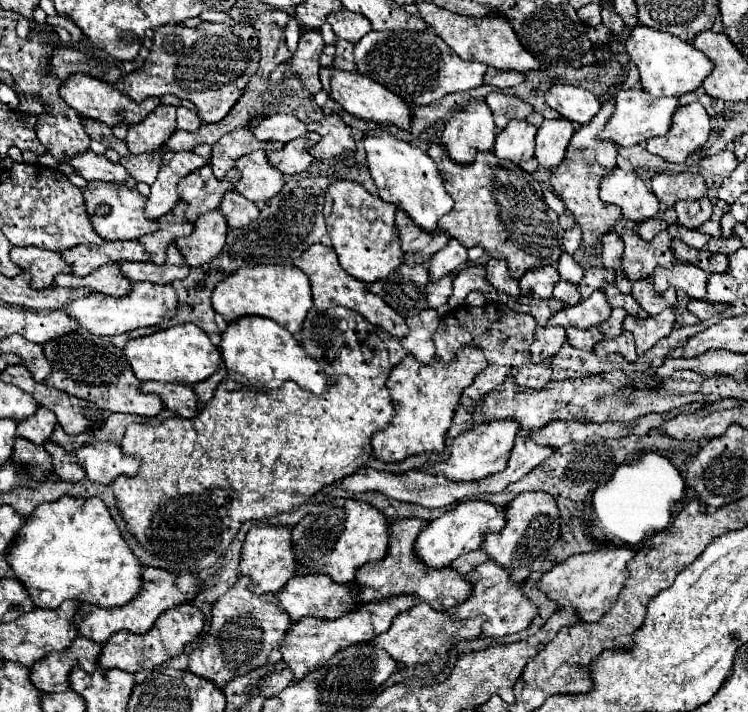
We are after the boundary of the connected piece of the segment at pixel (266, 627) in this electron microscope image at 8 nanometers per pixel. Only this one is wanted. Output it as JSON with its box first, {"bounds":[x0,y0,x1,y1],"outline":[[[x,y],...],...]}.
{"bounds":[187,577,291,689],"outline":[[[239,577],[237,583],[215,601],[211,609],[209,635],[203,635],[201,645],[193,647],[189,653],[187,671],[219,685],[219,689],[223,689],[231,679],[257,669],[257,665],[279,663],[279,641],[291,625],[289,615],[281,611],[275,595],[255,595],[247,585],[249,577]]]}

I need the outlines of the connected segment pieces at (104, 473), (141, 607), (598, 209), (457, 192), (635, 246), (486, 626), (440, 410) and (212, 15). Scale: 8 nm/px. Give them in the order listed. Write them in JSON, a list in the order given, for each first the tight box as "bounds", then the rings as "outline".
[{"bounds":[77,443,139,485],"outline":[[[95,443],[77,449],[77,461],[87,473],[87,479],[99,485],[109,485],[117,477],[133,477],[139,471],[139,461],[123,457],[117,443]]]},{"bounds":[73,567,199,645],"outline":[[[145,567],[143,569],[143,589],[139,591],[139,597],[133,597],[127,605],[121,605],[115,609],[101,609],[97,605],[79,605],[79,609],[73,617],[73,623],[81,637],[87,637],[87,639],[103,645],[117,631],[131,631],[131,633],[149,631],[163,611],[191,601],[197,591],[199,591],[199,581],[189,573],[173,575],[163,569]]]},{"bounds":[551,97,621,255],"outline":[[[607,97],[607,101],[603,101],[603,107],[597,113],[597,117],[591,123],[581,125],[581,129],[571,137],[563,163],[559,165],[559,169],[555,169],[551,173],[553,193],[565,203],[567,211],[571,211],[575,215],[575,221],[577,221],[579,229],[583,231],[581,249],[583,249],[585,255],[595,255],[595,245],[599,245],[601,237],[605,233],[611,233],[615,229],[617,221],[621,219],[619,207],[603,203],[599,199],[601,179],[607,177],[617,167],[617,147],[611,141],[599,141],[597,139],[599,131],[605,127],[613,109],[615,109],[615,101],[613,101],[613,97]]]},{"bounds":[427,143,563,279],"outline":[[[439,143],[429,145],[427,153],[437,163],[443,185],[455,201],[451,213],[439,221],[443,233],[455,237],[465,247],[481,245],[491,257],[503,259],[515,279],[529,269],[557,265],[563,253],[563,229],[559,227],[559,215],[547,207],[543,189],[531,173],[495,157],[493,151],[477,153],[471,165],[453,163]]]},{"bounds":[621,229,675,283],"outline":[[[623,229],[621,239],[625,243],[621,271],[631,283],[651,277],[653,269],[659,265],[667,267],[675,263],[673,251],[669,249],[673,237],[667,231],[661,231],[651,243],[645,243],[641,237],[637,237],[633,229]]]},{"bounds":[451,561,535,639],"outline":[[[487,561],[483,565],[477,565],[471,573],[467,573],[465,579],[469,585],[473,585],[473,593],[463,605],[459,605],[459,609],[451,611],[453,621],[463,621],[463,619],[473,619],[477,615],[485,615],[487,619],[481,627],[481,637],[491,637],[491,639],[519,633],[529,627],[529,623],[535,617],[535,605],[531,605],[531,601],[523,595],[521,585],[513,583],[509,579],[509,573],[501,569],[501,565],[497,565],[495,561]]]},{"bounds":[371,347,487,463],"outline":[[[463,347],[457,351],[453,363],[445,365],[441,361],[431,361],[429,365],[421,365],[411,355],[407,355],[399,365],[393,367],[387,389],[393,399],[395,417],[387,425],[387,429],[377,431],[371,439],[373,455],[385,463],[401,463],[411,455],[421,453],[445,453],[445,435],[451,427],[451,419],[459,397],[465,387],[473,383],[477,373],[485,371],[487,361],[483,351],[477,347]]]},{"bounds":[199,9,237,25],"outline":[[[211,9],[201,11],[199,19],[201,19],[201,21],[215,21],[215,23],[223,21],[223,23],[229,23],[229,25],[237,25],[237,21],[233,21],[227,13],[221,13],[221,11],[211,11]]]}]

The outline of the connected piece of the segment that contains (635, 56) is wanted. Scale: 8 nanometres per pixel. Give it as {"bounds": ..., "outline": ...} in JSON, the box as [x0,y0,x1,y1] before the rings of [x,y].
{"bounds":[627,25,713,97],"outline":[[[643,25],[631,29],[627,53],[631,55],[631,61],[637,65],[641,73],[643,89],[653,97],[667,97],[667,95],[679,97],[691,93],[697,87],[701,87],[701,81],[713,71],[713,61],[705,53],[697,51],[691,43],[685,43],[671,33],[663,33]]]}

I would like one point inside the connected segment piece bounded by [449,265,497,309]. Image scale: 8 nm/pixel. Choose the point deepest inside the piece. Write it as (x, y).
(473, 278)

